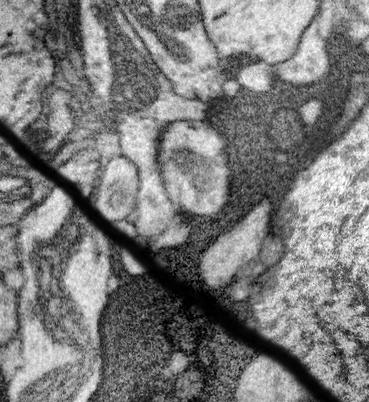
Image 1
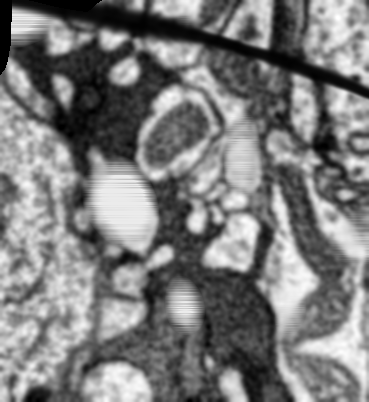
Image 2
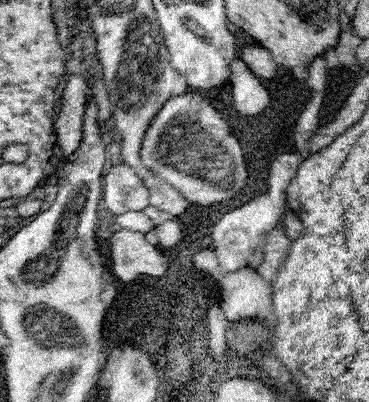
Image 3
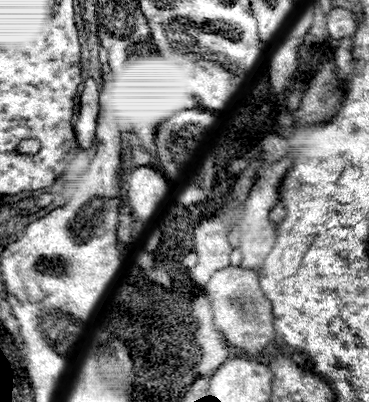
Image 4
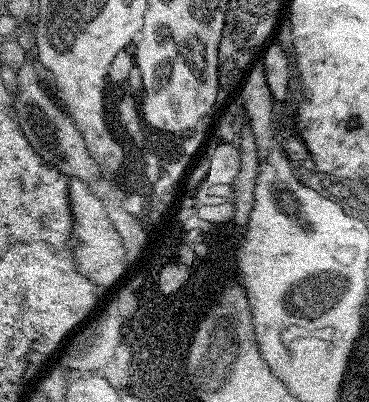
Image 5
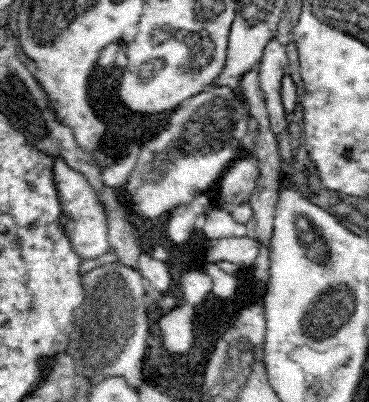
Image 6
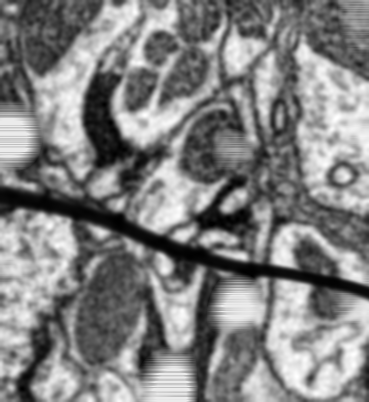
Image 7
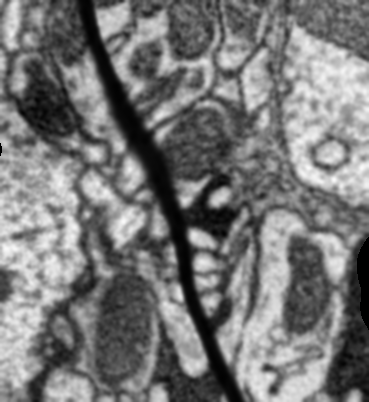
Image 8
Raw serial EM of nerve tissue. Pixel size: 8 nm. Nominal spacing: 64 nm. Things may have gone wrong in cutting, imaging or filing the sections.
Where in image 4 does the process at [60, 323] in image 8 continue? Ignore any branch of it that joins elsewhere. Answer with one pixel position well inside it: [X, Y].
[290, 385]

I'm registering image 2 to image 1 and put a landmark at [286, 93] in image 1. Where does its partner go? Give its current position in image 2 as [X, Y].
[86, 62]

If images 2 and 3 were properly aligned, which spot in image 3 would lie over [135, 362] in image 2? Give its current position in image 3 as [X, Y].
[230, 376]

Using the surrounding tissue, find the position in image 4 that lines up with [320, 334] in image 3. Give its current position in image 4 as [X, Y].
[314, 311]

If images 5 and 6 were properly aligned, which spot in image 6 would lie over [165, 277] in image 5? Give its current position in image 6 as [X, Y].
[188, 284]

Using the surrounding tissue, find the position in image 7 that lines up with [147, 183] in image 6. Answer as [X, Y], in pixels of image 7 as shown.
[142, 213]

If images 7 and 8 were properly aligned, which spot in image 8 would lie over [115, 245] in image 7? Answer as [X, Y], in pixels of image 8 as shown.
[123, 265]

